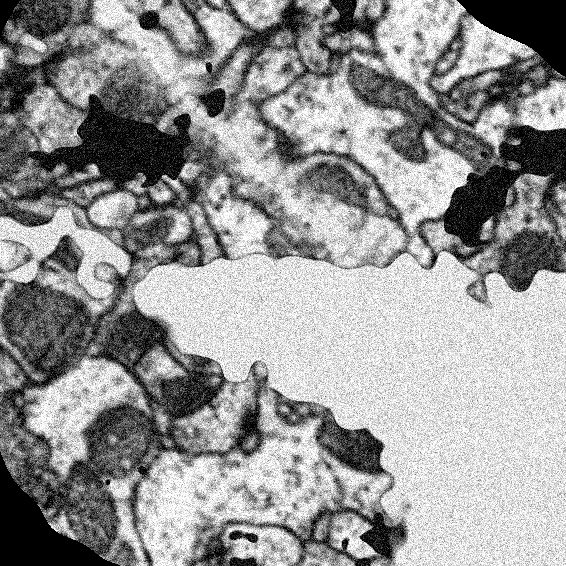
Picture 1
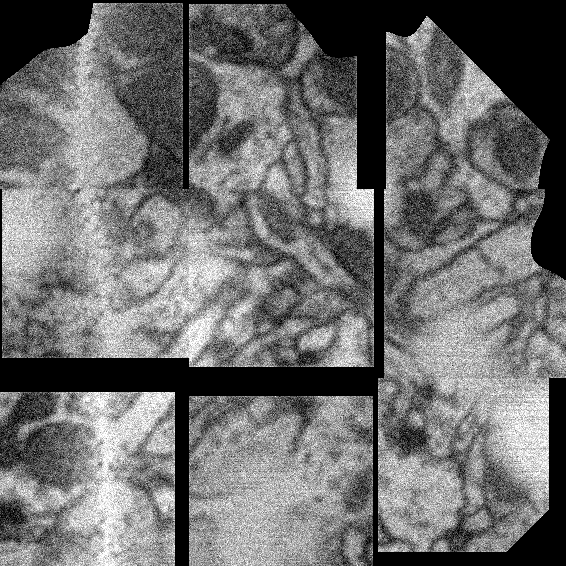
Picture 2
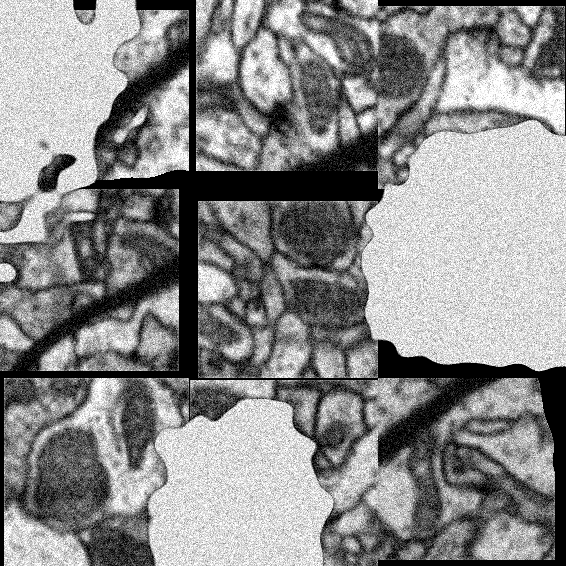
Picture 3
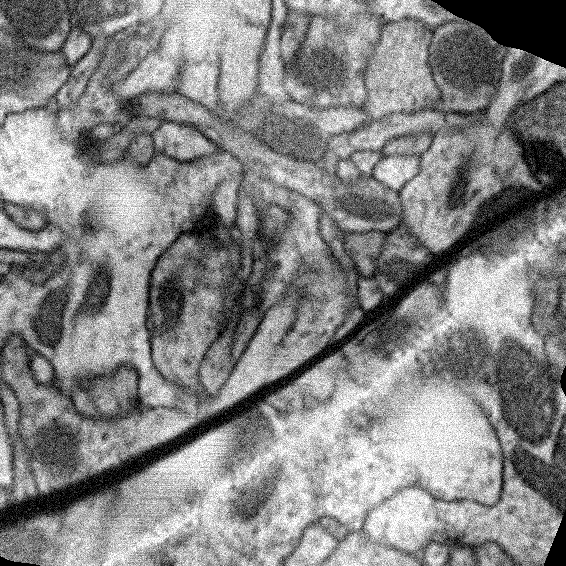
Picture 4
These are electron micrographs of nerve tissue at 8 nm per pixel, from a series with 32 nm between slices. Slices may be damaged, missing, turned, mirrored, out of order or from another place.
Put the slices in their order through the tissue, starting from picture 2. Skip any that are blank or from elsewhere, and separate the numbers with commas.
2, 4, 1, 3

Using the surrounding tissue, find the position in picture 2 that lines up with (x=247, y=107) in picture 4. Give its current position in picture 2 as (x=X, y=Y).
(x=410, y=294)

